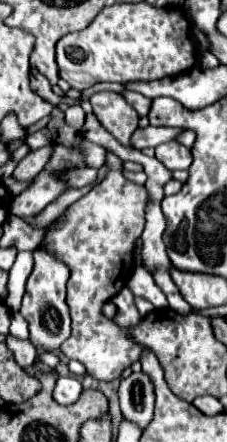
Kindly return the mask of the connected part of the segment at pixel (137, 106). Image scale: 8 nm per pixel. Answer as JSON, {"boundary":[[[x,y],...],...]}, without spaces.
{"boundary":[[[120,92],[122,96],[124,96],[124,100],[128,102],[128,104],[132,104],[132,108],[138,112],[138,116],[146,116],[148,114],[148,110],[150,110],[150,104],[152,104],[152,100],[148,100],[148,98],[144,98],[142,94],[138,94],[138,92]]]}

